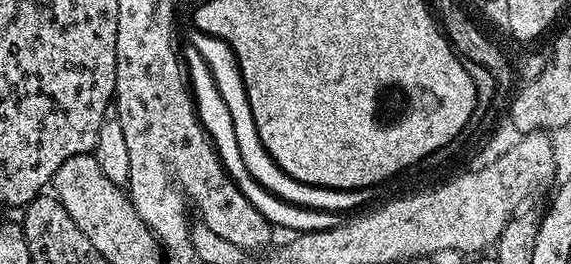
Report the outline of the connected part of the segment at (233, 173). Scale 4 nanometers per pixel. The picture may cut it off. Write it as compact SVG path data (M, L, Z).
M192 43L180 46L180 56L183 58L184 68L187 70L187 80L191 86L193 103L197 107L197 117L201 120L201 126L209 135L209 140L215 143L217 158L221 160L226 175L236 183L239 191L247 195L247 199L256 209L262 213L270 226L281 229L293 229L294 234L314 233L315 231L327 231L345 224L347 217L344 212L335 209L311 209L304 205L294 205L291 201L285 201L277 197L270 189L264 189L258 181L247 171L247 163L243 163L243 155L239 155L239 147L235 139L235 123L231 123L231 111L227 111L227 103L223 103L223 95L219 95L219 87L215 87L215 79L211 75L211 69L203 60L203 55L195 51Z

